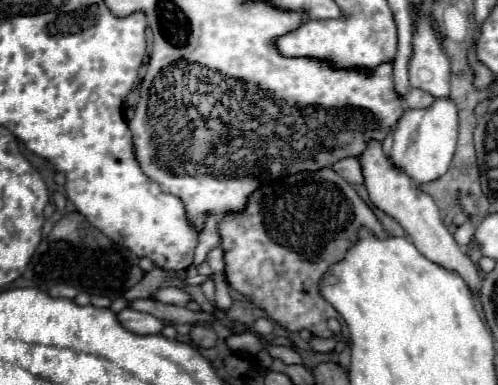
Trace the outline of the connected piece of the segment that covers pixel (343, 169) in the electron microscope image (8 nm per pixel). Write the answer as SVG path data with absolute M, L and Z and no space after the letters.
M346 158L344 162L338 162L336 166L332 166L332 170L336 170L336 174L340 174L350 184L364 184L362 166L356 158Z

